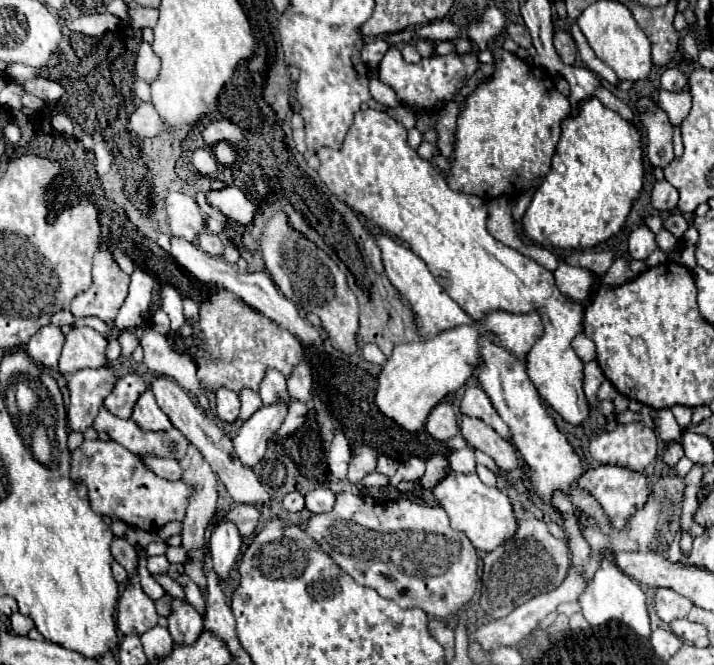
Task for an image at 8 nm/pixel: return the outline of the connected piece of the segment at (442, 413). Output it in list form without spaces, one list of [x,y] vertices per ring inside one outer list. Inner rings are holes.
[[[438,403],[430,411],[428,421],[426,421],[426,431],[442,443],[446,443],[448,439],[452,439],[460,433],[458,423],[456,423],[456,413],[450,403]]]

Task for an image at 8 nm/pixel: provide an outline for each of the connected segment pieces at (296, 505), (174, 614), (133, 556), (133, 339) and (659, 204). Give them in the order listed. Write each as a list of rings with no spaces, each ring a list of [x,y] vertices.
[[[298,491],[288,493],[288,495],[284,497],[284,507],[286,507],[288,511],[302,511],[302,509],[304,509],[304,495],[298,493]]]
[[[188,599],[170,601],[170,615],[168,615],[168,631],[176,643],[194,643],[196,635],[204,631],[200,613],[188,603]]]
[[[118,537],[114,539],[112,555],[128,571],[130,577],[134,577],[138,573],[138,553],[126,539],[118,539]]]
[[[124,331],[124,333],[118,337],[118,343],[122,345],[122,355],[124,355],[124,357],[130,357],[130,355],[132,355],[132,351],[138,347],[140,339],[136,337],[136,333]]]
[[[658,181],[652,189],[652,205],[662,215],[668,215],[678,205],[678,191],[668,181]]]

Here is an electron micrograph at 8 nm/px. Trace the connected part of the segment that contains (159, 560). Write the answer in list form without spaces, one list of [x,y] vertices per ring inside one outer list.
[[[158,555],[158,557],[148,557],[148,571],[150,575],[160,575],[160,573],[166,573],[170,567],[168,559],[164,555]]]

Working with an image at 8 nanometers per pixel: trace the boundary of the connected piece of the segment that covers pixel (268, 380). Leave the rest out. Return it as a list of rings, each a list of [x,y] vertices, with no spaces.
[[[276,369],[266,371],[258,393],[262,397],[262,403],[274,403],[276,399],[280,399],[280,395],[284,395],[284,399],[290,401],[288,391],[286,391],[286,377]]]

